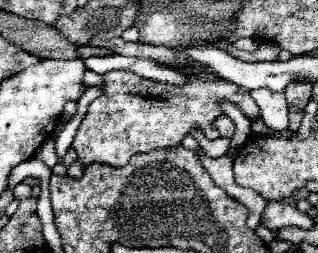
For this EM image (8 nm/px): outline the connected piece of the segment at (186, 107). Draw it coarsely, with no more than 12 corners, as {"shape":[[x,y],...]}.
{"shape":[[104,75],[72,143],[84,165],[124,167],[258,105],[230,81],[184,87]]}

